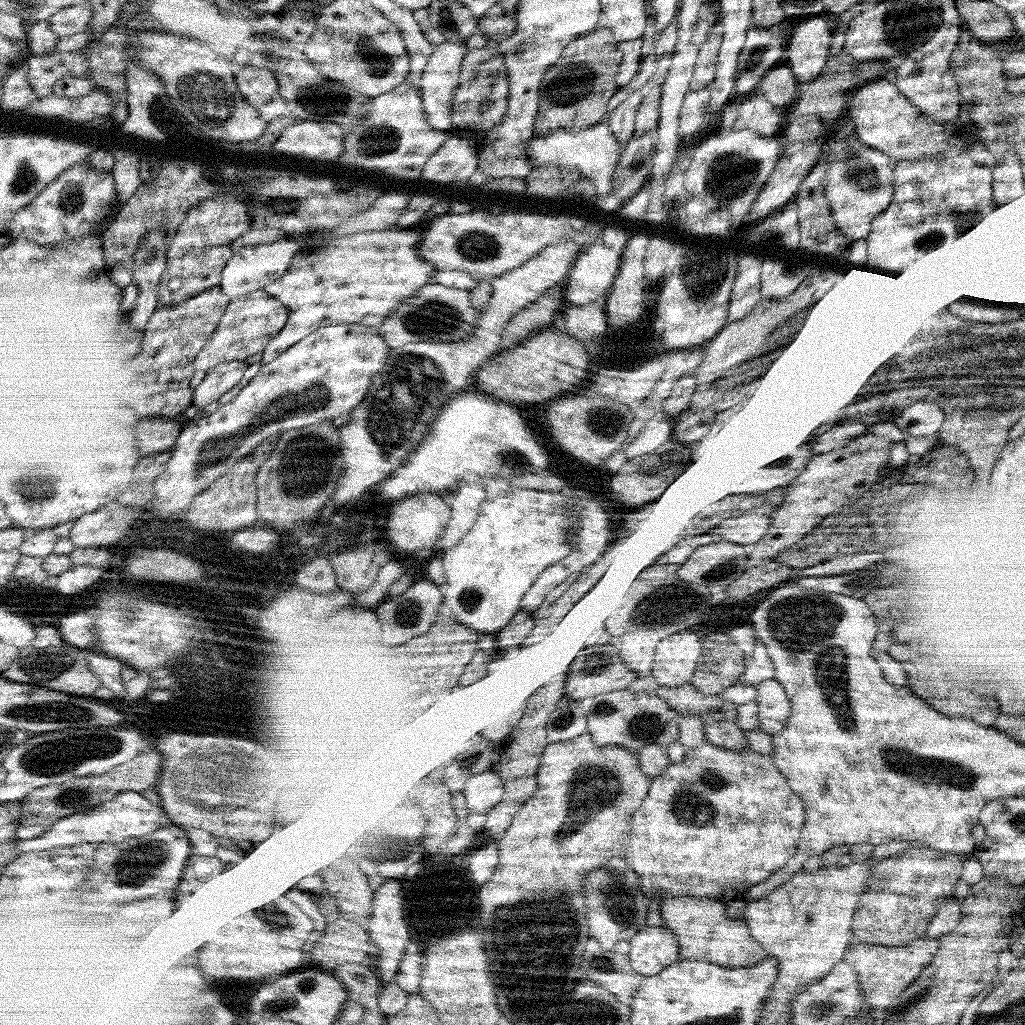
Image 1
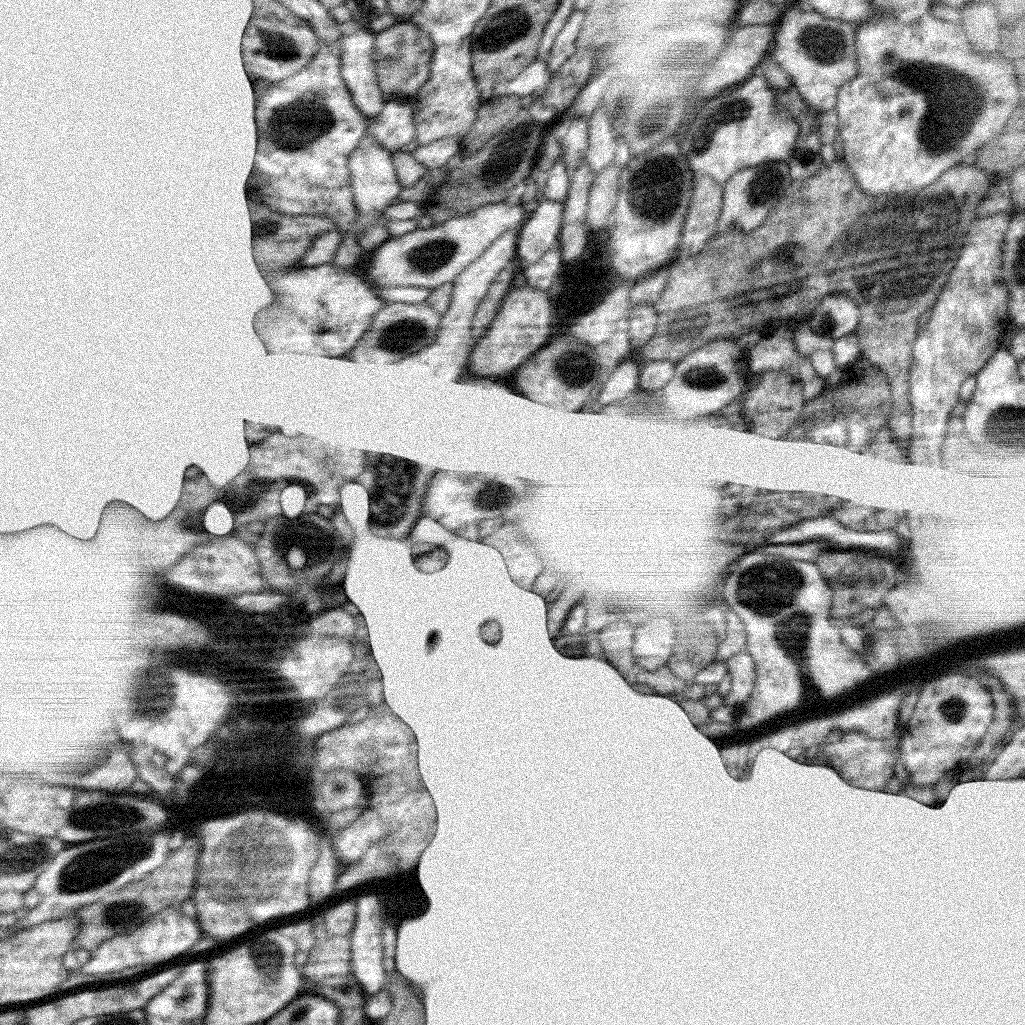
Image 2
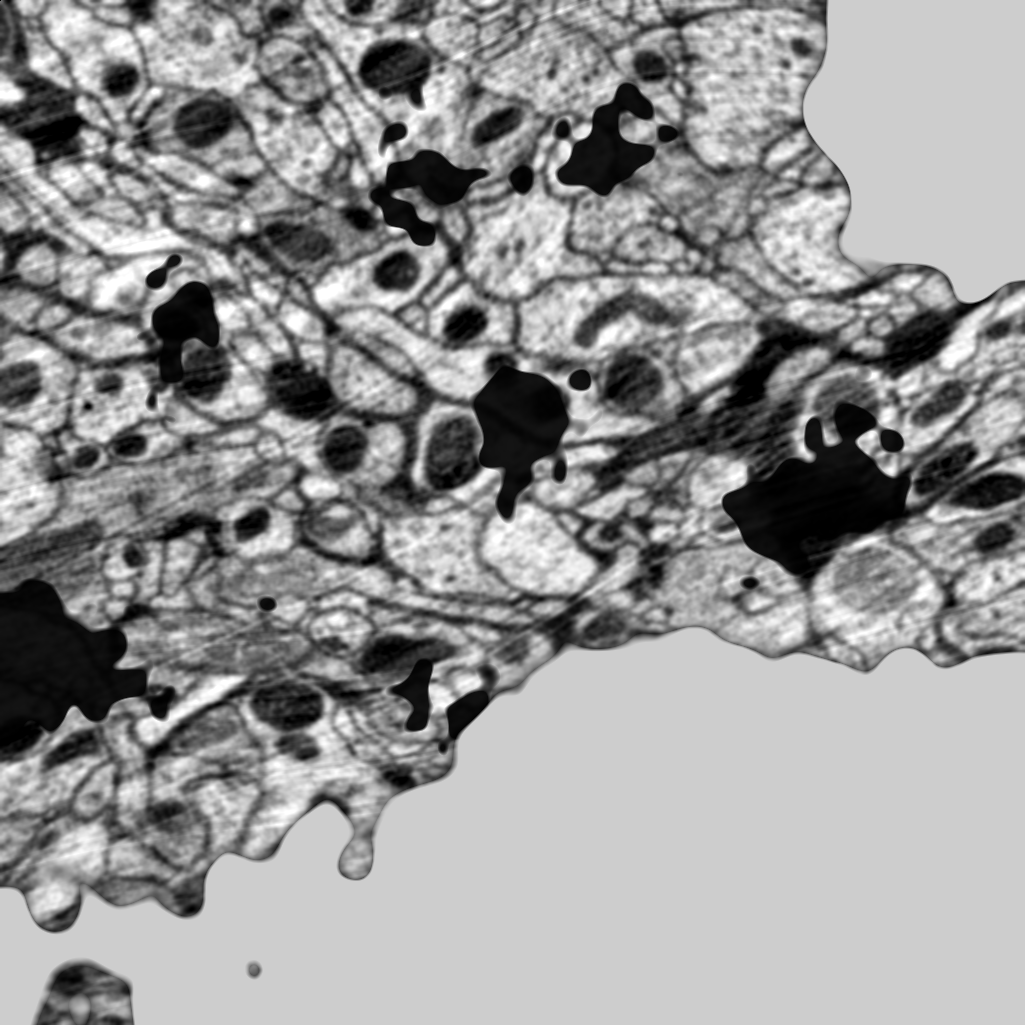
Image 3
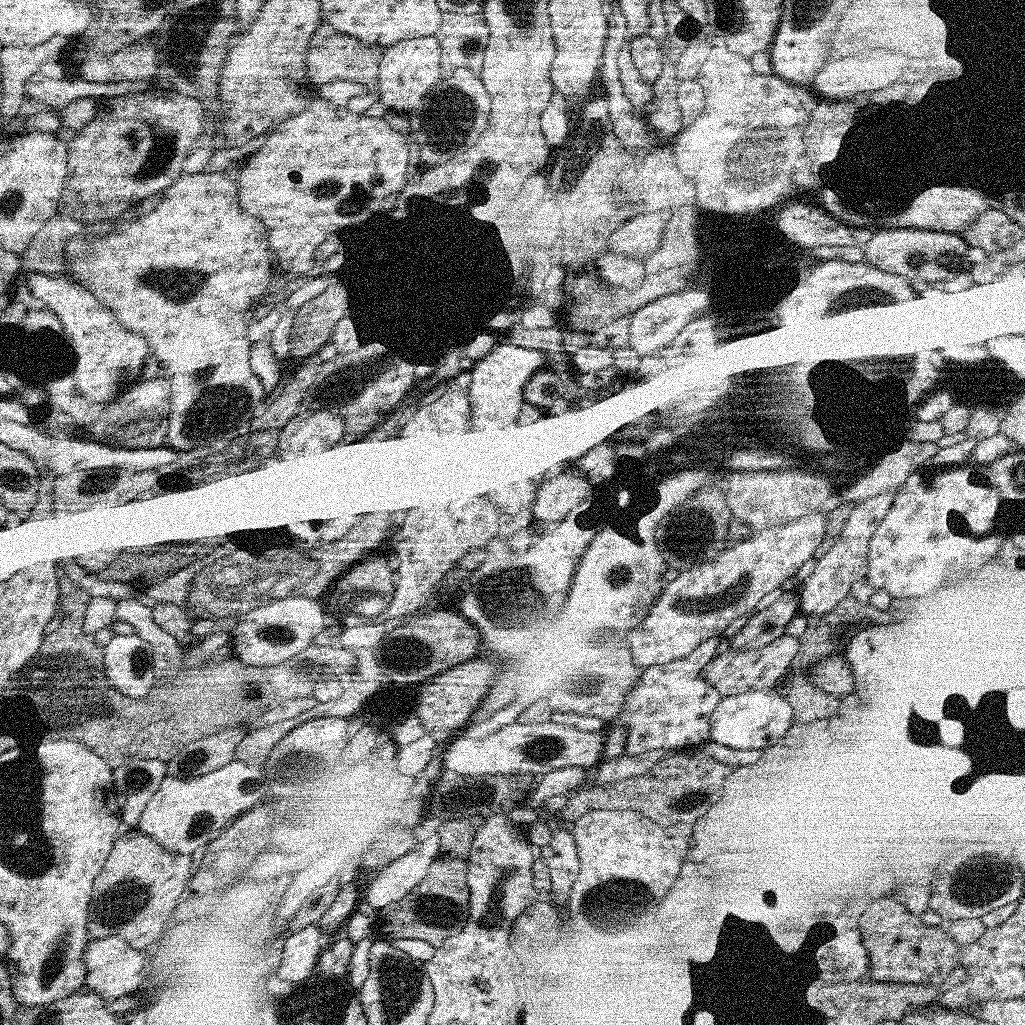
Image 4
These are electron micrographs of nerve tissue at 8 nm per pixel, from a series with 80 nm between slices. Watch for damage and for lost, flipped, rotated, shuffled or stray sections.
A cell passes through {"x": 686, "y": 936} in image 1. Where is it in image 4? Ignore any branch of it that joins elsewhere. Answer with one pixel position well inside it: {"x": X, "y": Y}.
{"x": 335, "y": 57}

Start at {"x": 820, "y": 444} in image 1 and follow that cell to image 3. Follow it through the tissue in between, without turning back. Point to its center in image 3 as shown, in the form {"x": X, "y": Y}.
{"x": 182, "y": 556}

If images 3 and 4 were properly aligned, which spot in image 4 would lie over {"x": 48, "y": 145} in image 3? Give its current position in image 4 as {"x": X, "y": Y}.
{"x": 299, "y": 986}

